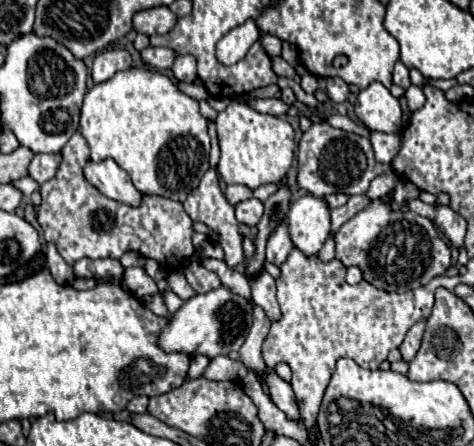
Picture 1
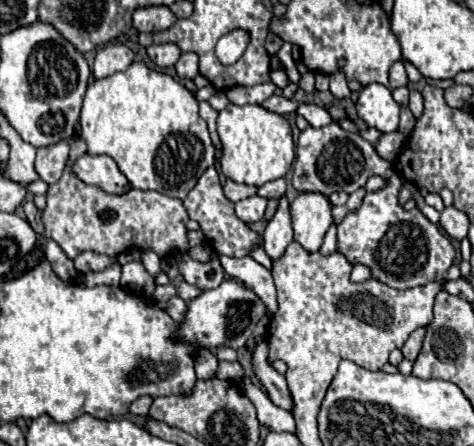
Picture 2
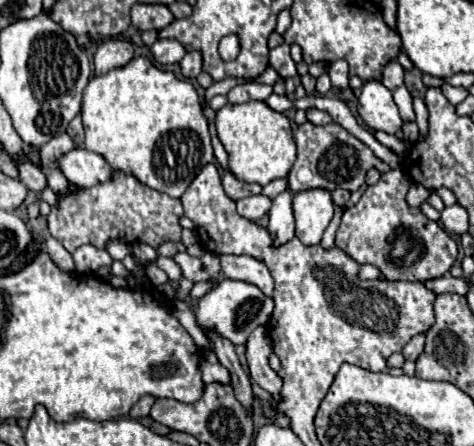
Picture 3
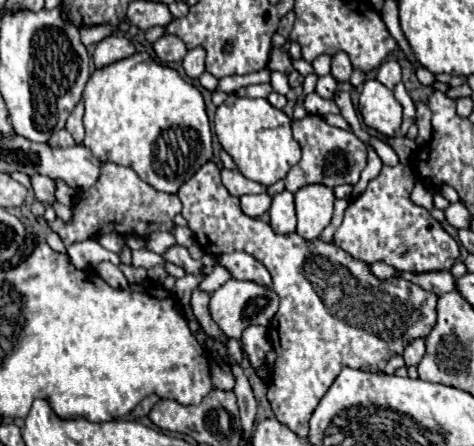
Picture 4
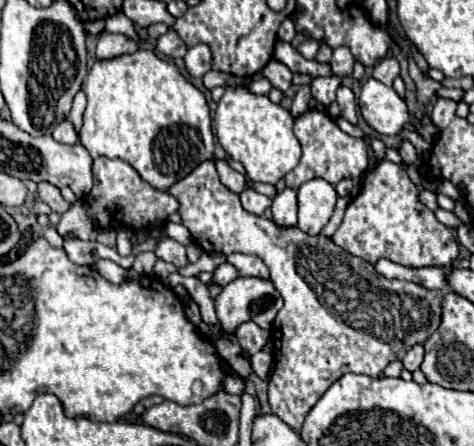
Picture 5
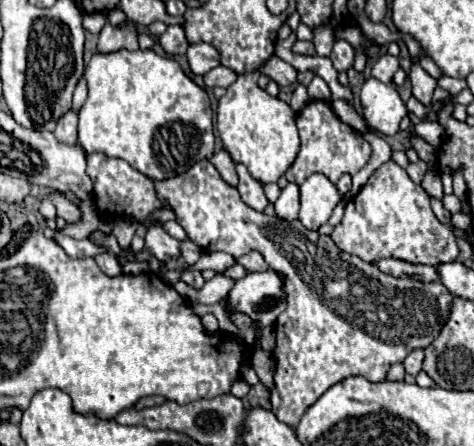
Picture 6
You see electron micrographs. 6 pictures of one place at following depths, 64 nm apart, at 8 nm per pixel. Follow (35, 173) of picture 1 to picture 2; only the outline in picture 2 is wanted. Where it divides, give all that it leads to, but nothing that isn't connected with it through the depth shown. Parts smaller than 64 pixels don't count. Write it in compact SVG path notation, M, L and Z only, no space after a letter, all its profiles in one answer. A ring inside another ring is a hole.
M60 140L56 144L50 144L38 150L36 172L46 184L56 184L62 178L62 172L68 160L68 152L70 152L68 140Z

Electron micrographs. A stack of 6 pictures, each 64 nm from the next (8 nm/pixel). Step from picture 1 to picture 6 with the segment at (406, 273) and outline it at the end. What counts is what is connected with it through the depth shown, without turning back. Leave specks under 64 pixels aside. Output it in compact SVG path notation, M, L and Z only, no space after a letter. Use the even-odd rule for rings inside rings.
M396 162L382 164L360 188L360 192L346 204L342 222L334 228L330 238L344 252L350 252L364 262L378 262L382 258L400 258L412 264L442 264L452 262L458 256L458 244L454 234L436 220L430 196L426 190L412 182L404 168ZM438 238L446 240L446 248L442 252L434 250L434 242Z

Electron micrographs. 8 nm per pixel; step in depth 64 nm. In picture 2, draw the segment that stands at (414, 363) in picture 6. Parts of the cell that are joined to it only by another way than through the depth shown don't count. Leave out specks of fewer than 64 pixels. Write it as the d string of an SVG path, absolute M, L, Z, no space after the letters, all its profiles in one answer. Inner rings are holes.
M418 328L416 332L412 332L412 336L406 340L406 344L402 346L402 354L404 354L404 358L408 358L408 360L416 360L416 356L420 354L420 350L422 350L422 342L424 342L424 334L426 334L426 330L424 328Z

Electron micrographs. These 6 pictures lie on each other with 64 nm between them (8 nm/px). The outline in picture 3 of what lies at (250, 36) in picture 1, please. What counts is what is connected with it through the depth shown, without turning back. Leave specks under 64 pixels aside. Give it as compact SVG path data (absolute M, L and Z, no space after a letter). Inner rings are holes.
M226 36L226 38L222 38L218 50L220 50L220 56L222 56L224 60L232 60L232 58L236 58L236 56L238 56L238 50L240 50L238 36Z

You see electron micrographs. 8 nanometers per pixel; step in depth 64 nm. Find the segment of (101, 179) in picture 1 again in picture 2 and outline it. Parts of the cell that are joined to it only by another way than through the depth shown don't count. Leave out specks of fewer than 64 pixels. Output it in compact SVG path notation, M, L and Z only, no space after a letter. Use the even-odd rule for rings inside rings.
M82 154L74 166L74 174L84 182L84 184L94 184L104 188L106 192L120 194L128 190L128 180L126 176L116 168L114 160L108 156L92 156L92 154Z

